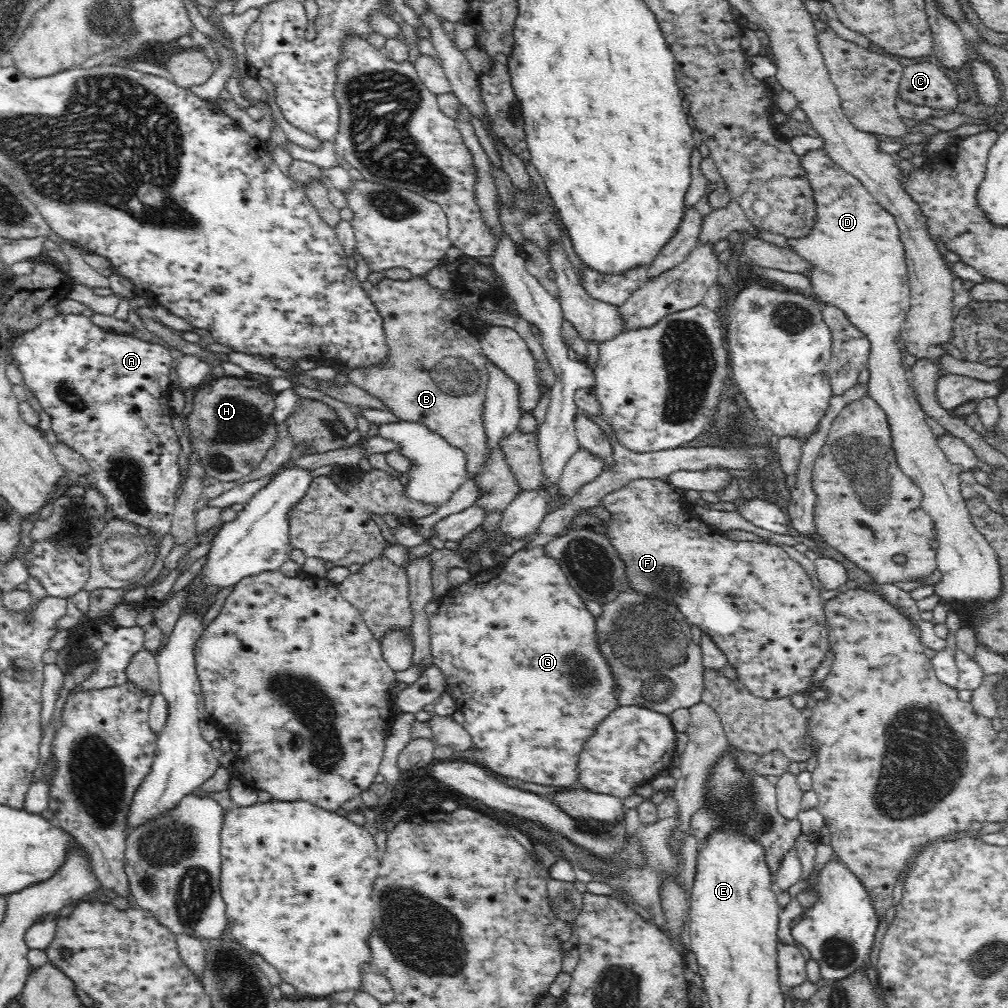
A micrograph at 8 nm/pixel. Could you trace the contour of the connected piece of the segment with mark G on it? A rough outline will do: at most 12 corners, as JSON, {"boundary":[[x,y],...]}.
{"boundary":[[533,538],[452,586],[428,660],[478,764],[567,787],[620,704]]}

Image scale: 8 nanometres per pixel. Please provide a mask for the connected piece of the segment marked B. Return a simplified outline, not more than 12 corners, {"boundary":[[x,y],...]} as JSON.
{"boundary":[[422,276],[365,291],[384,367],[350,382],[485,473],[483,376],[465,337],[442,332]]}

